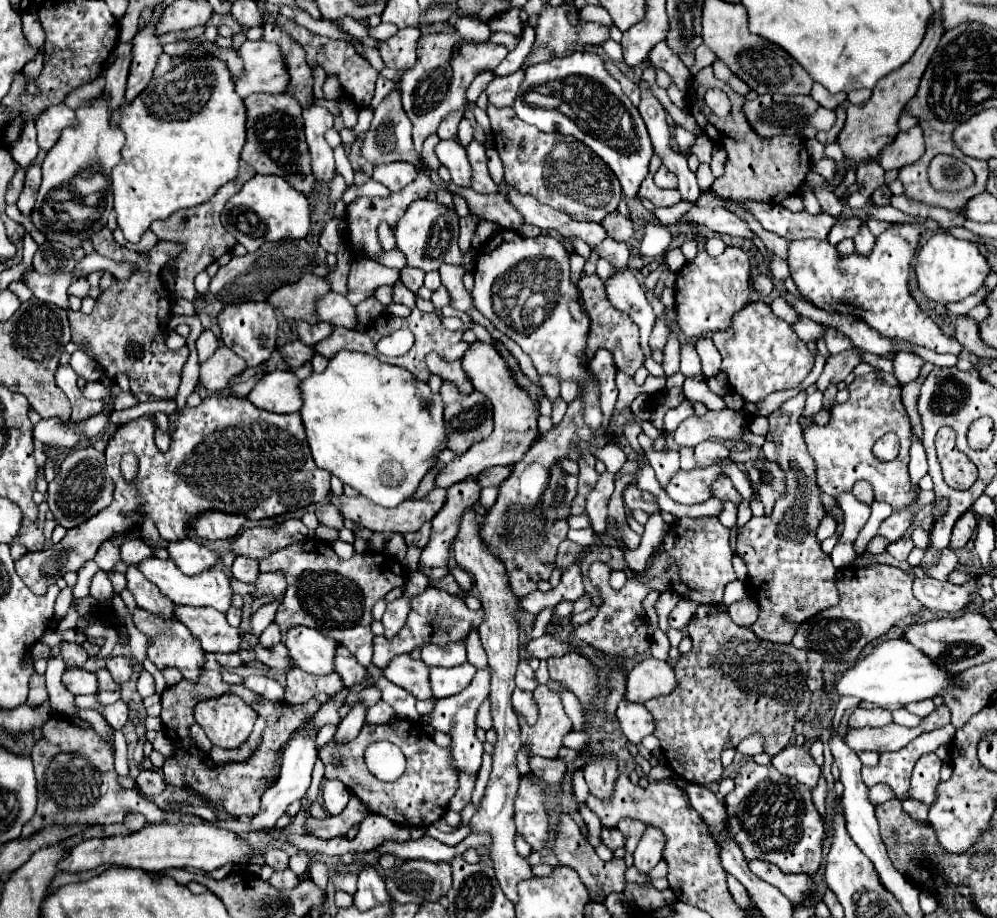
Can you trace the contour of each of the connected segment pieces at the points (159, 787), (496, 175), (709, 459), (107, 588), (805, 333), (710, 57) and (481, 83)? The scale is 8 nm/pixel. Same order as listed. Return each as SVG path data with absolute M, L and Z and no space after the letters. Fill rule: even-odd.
M142 770L136 778L136 784L140 788L140 792L146 796L146 798L152 798L152 796L158 796L164 792L166 784L164 784L164 778L156 772L156 770Z
M488 148L488 150L486 150L486 154L488 154L488 170L490 170L490 174L492 174L494 182L500 186L503 182L504 173L502 160L498 158L498 152L496 152L494 148Z
M702 442L698 448L696 448L696 462L698 462L698 468L702 466L710 466L714 464L714 460L718 458L726 458L726 446L722 442Z
M98 570L98 574L94 574L92 578L92 588L90 588L90 594L96 598L96 600L108 600L114 596L114 590L112 590L112 584L108 580L108 574Z
M800 318L792 328L798 334L798 338L802 338L804 342L816 340L816 338L820 338L824 334L824 326L818 324L818 322L812 322L808 318Z
M704 44L694 52L694 56L696 56L696 64L694 64L694 68L690 68L690 72L692 72L692 74L696 74L698 70L702 70L704 66L710 66L710 64L716 60L714 52L712 52L710 48L706 48Z
M490 70L478 74L476 80L474 80L474 82L470 84L470 88L468 88L468 102L476 102L476 100L478 100L478 94L480 94L492 80L494 80L494 72L490 72Z

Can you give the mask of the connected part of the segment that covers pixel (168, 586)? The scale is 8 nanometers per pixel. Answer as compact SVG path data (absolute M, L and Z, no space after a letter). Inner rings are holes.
M144 558L136 564L138 570L158 586L158 590L170 598L174 604L180 606L204 606L204 608L216 608L218 612L226 612L230 608L232 590L228 584L228 576L222 570L204 570L196 576L182 574L172 560L160 560L160 558Z

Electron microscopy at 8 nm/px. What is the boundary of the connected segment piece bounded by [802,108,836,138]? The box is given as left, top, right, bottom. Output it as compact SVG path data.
M818 108L818 112L808 120L808 126L804 130L802 136L806 138L814 138L818 132L826 132L834 126L836 122L836 114L834 110L828 110L828 108Z

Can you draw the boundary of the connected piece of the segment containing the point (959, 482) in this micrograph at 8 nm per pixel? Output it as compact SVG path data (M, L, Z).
M940 428L936 436L936 454L942 466L944 482L956 490L966 490L976 480L976 466L954 446L954 430Z

